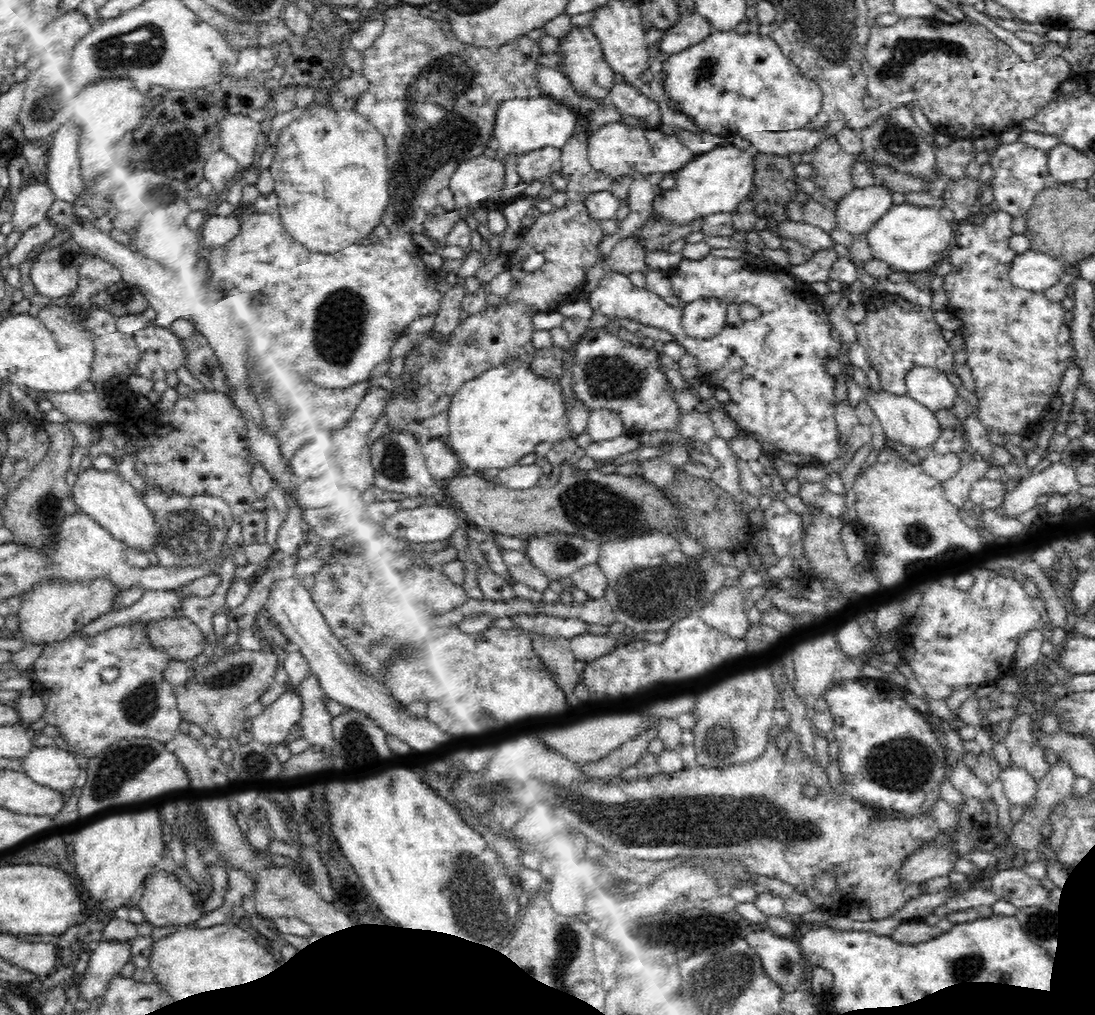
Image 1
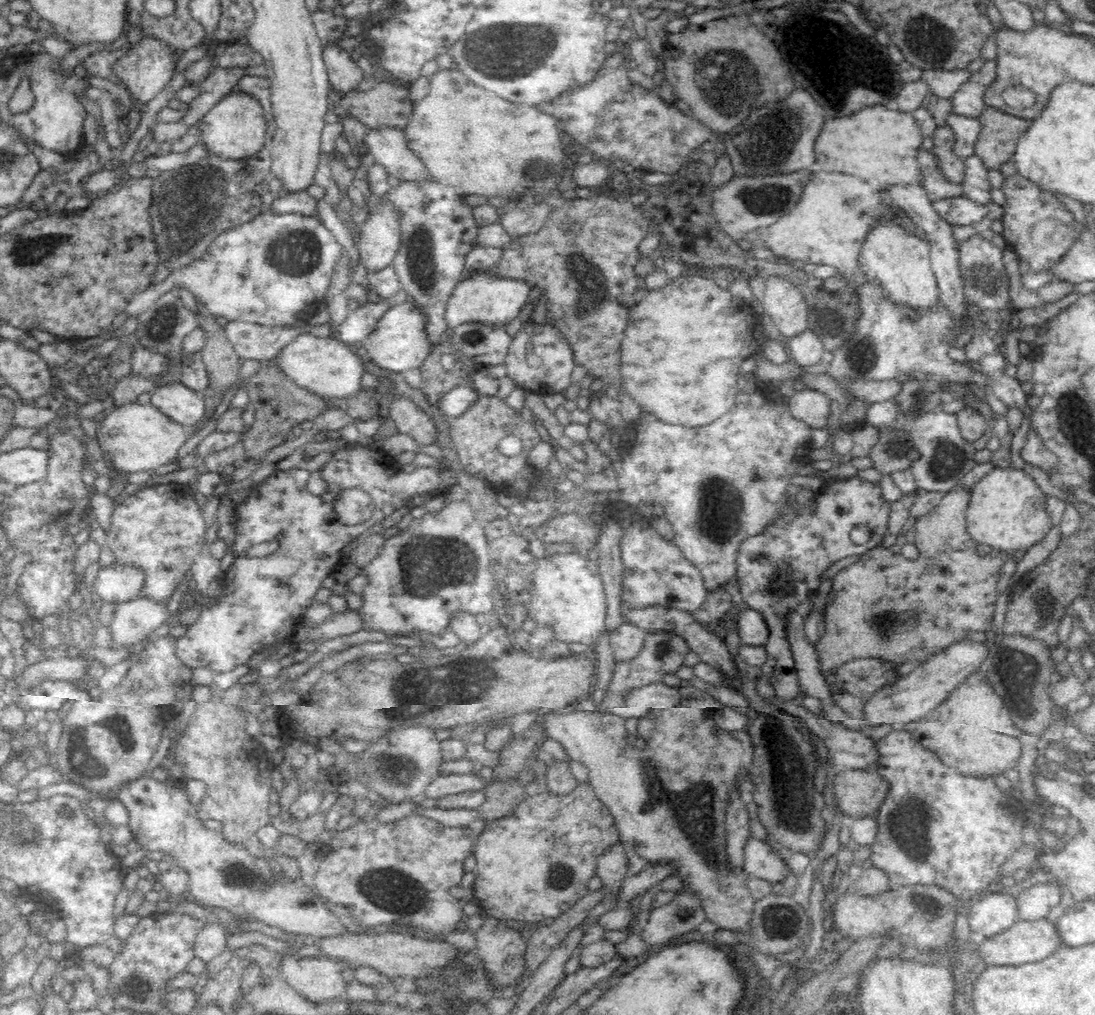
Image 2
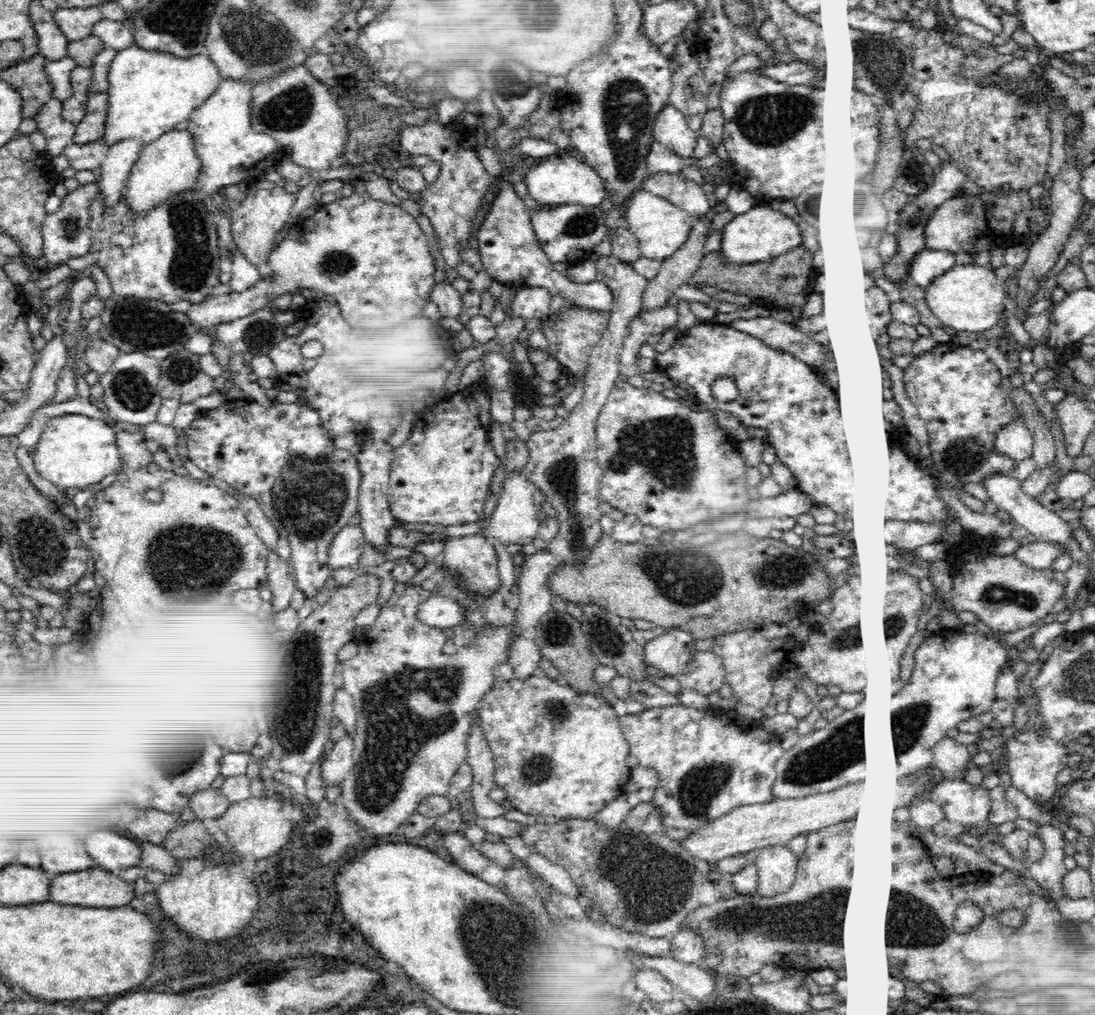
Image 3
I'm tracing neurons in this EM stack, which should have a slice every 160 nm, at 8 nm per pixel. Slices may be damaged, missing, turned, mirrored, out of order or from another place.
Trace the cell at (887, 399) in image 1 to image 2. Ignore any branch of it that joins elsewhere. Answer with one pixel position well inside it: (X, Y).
(132, 621)

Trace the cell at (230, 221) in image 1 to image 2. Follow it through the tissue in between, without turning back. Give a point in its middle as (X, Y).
(809, 406)

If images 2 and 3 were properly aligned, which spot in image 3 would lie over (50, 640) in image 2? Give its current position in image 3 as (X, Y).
(1077, 487)

